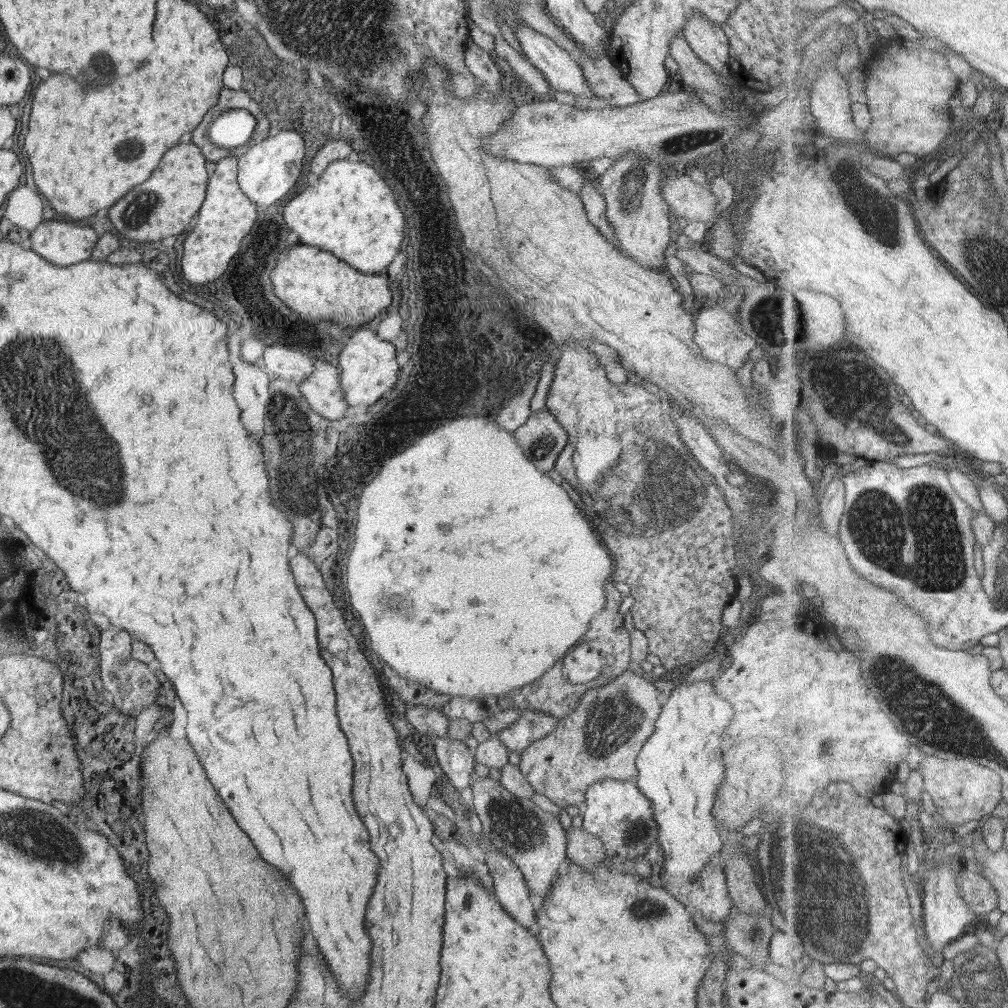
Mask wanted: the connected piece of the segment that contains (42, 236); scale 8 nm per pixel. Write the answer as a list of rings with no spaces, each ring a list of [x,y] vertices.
[[[41,221],[28,239],[30,248],[42,259],[62,266],[75,264],[89,258],[98,239],[95,226],[78,226],[65,221]]]

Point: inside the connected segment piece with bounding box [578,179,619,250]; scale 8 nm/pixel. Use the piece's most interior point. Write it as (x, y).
(594, 205)

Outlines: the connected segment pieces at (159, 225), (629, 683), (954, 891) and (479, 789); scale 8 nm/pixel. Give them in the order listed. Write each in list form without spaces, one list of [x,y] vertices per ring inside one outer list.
[[[177,144],[169,148],[153,174],[109,208],[108,218],[115,230],[123,234],[119,237],[126,246],[132,243],[131,240],[147,240],[149,243],[165,236],[175,236],[189,226],[204,201],[208,181],[205,159],[199,152],[200,148],[193,144]]]
[[[623,674],[609,681],[609,684],[587,689],[582,692],[572,711],[556,721],[551,732],[542,739],[534,740],[520,752],[518,764],[520,773],[528,780],[533,792],[541,793],[561,809],[564,809],[566,804],[576,806],[581,804],[586,788],[595,781],[617,779],[635,783],[637,778],[635,757],[653,732],[659,712],[659,693],[649,675]]]
[[[928,866],[929,875],[924,879],[924,892],[922,893],[925,920],[925,936],[936,954],[941,955],[941,948],[953,944],[963,935],[970,932],[975,925],[983,925],[984,919],[978,913],[970,909],[968,903],[962,898],[960,881],[957,880],[958,873],[949,866]]]
[[[488,776],[473,783],[472,795],[472,809],[478,818],[477,827],[481,828],[481,836],[516,865],[533,894],[545,899],[550,885],[561,870],[565,870],[568,862],[567,838],[558,817],[539,808],[530,799],[509,794],[500,781]]]

